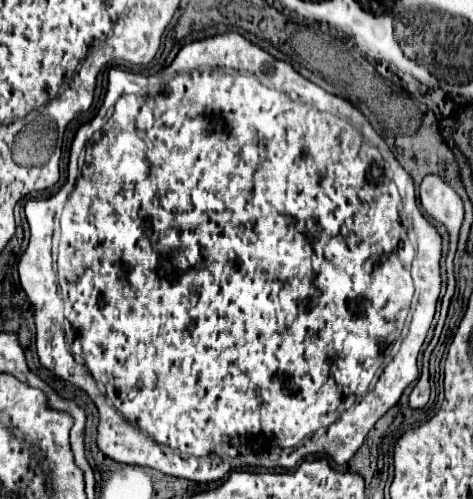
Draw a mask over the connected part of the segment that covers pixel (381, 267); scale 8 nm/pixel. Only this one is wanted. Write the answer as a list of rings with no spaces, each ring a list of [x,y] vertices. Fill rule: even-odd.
[[[228,32],[222,36],[214,36],[214,38],[186,44],[169,66],[153,75],[136,74],[127,70],[123,71],[120,68],[111,68],[108,73],[108,88],[103,104],[97,115],[86,124],[92,124],[92,122],[96,122],[100,130],[90,132],[86,128],[84,136],[82,134],[78,136],[79,128],[73,139],[70,150],[76,142],[74,150],[78,150],[78,152],[84,150],[84,156],[76,154],[78,158],[70,166],[66,184],[52,197],[30,199],[24,206],[26,220],[30,224],[30,239],[26,252],[19,259],[18,274],[20,287],[26,292],[26,298],[28,298],[30,306],[34,308],[36,350],[38,350],[40,364],[46,370],[50,370],[52,374],[56,374],[58,378],[84,390],[92,398],[92,402],[98,408],[98,416],[100,416],[98,436],[96,436],[98,448],[108,458],[112,458],[116,462],[150,466],[162,474],[180,476],[180,478],[188,478],[194,482],[214,482],[214,480],[220,480],[234,470],[240,470],[240,468],[276,468],[276,466],[294,468],[306,456],[316,456],[316,454],[326,454],[336,464],[346,464],[356,454],[356,450],[362,446],[362,442],[364,442],[366,434],[372,430],[372,426],[400,400],[404,388],[418,378],[416,356],[420,352],[420,346],[424,344],[428,328],[430,328],[432,318],[434,318],[434,308],[437,307],[442,282],[441,277],[439,277],[442,240],[440,240],[436,228],[424,218],[424,214],[417,204],[413,180],[410,178],[410,174],[398,164],[398,160],[396,160],[385,139],[376,132],[364,114],[350,104],[350,101],[328,93],[320,86],[312,84],[310,80],[302,78],[288,62],[272,58],[268,52],[264,52],[262,48],[248,42],[246,38],[242,38],[236,32]],[[324,164],[344,164],[344,168],[324,168]],[[53,247],[58,249],[58,258],[53,258],[51,254]],[[320,428],[328,428],[328,432],[314,434]]]

